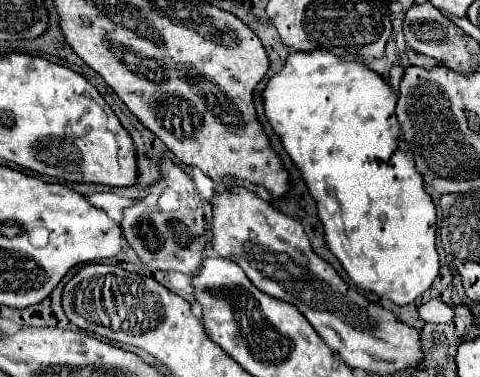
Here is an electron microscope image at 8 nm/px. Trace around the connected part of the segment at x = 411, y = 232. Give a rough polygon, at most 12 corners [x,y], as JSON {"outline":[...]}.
{"outline":[[292,52],[262,98],[328,248],[398,306],[436,206],[362,62]]}

